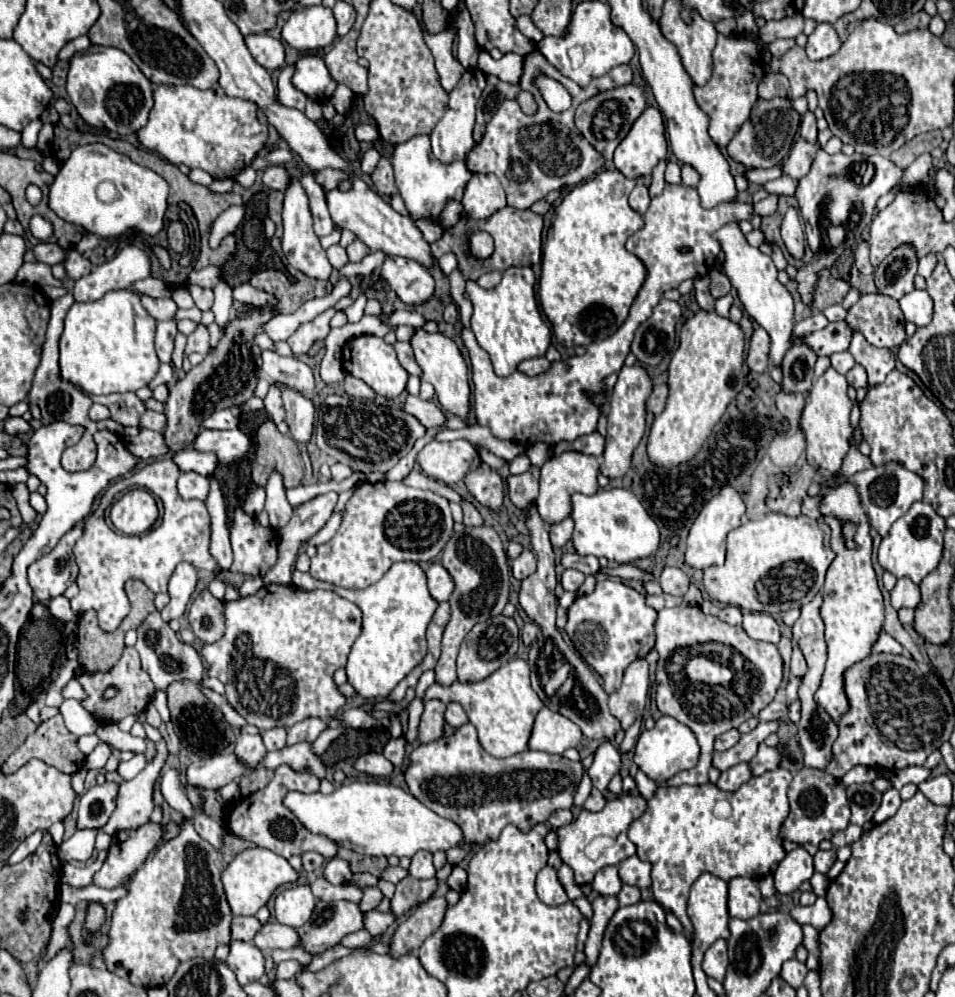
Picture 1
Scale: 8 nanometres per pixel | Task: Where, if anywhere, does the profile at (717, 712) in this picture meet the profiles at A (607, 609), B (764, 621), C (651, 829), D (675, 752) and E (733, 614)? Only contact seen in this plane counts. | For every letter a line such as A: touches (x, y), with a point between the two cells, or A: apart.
A: touches (655, 630)
B: touches (755, 638)
C: touches (684, 783)
D: touches (696, 740)
E: touches (727, 622)

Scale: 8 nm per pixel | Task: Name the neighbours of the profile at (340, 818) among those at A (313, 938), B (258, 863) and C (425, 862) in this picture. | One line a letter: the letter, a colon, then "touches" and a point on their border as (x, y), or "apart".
A: apart
B: apart
C: touches (421, 850)

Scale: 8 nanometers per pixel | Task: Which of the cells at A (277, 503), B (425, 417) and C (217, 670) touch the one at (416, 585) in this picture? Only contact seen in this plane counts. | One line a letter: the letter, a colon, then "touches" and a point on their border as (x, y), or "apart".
A: apart
B: apart
C: touches (344, 598)

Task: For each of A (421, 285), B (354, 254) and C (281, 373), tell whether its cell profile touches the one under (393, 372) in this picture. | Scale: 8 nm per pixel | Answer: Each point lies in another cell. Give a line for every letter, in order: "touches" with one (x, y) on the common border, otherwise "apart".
A: apart
B: apart
C: apart

